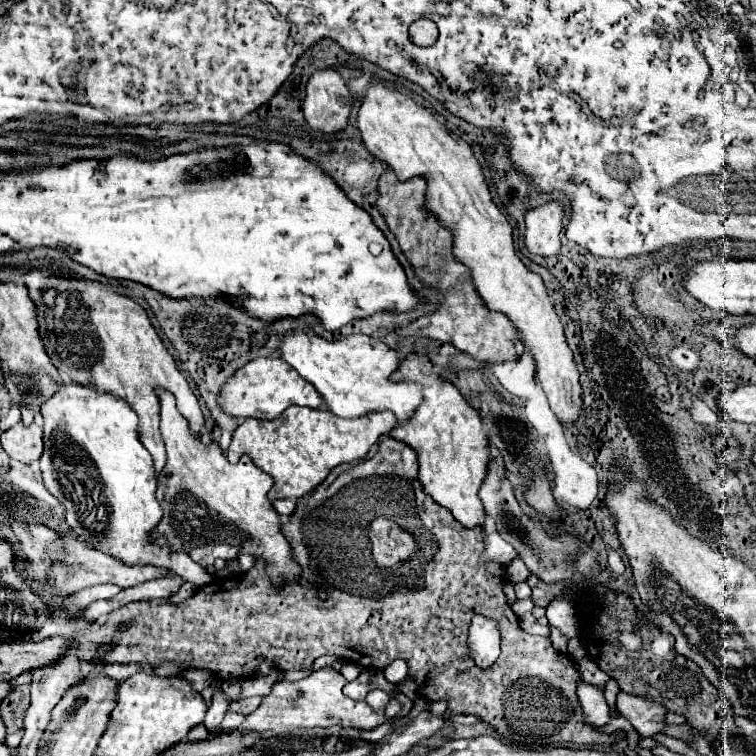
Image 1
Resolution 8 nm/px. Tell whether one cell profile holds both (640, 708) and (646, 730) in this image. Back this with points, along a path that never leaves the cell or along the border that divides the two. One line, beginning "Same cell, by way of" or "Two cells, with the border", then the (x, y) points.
Same cell, by way of (643, 719)

